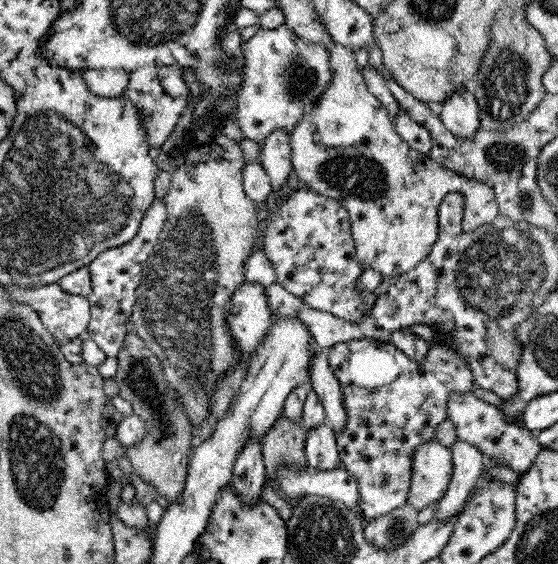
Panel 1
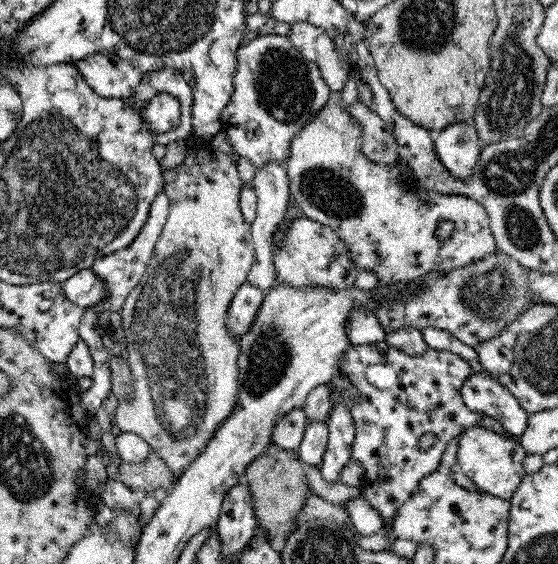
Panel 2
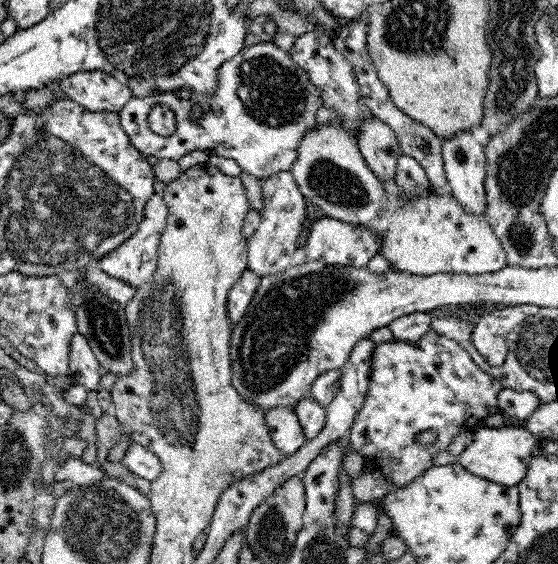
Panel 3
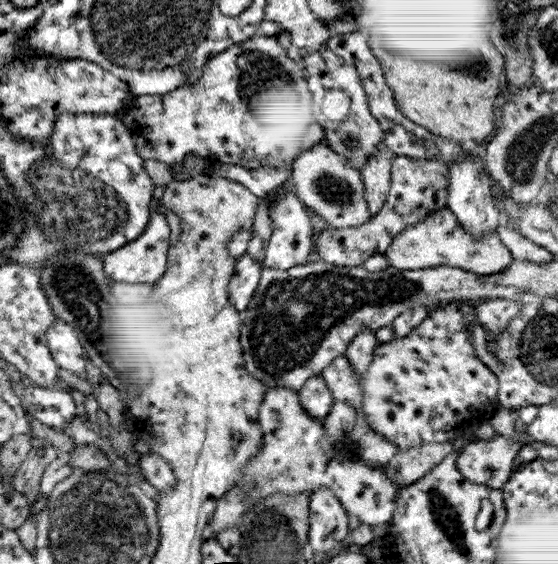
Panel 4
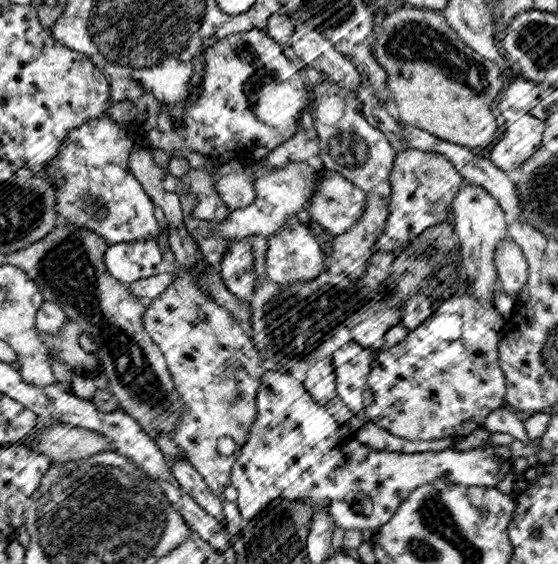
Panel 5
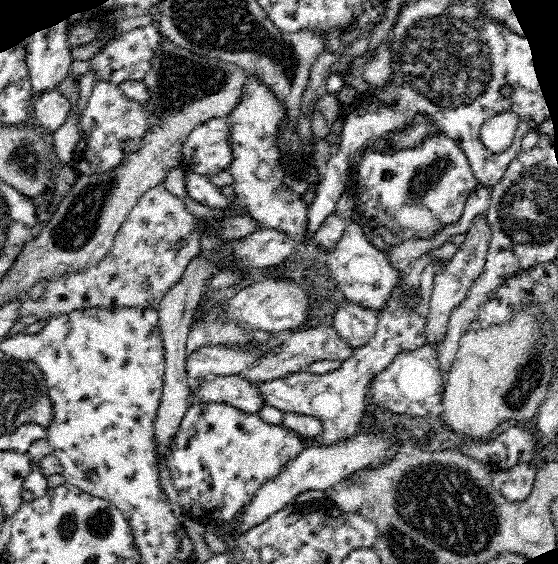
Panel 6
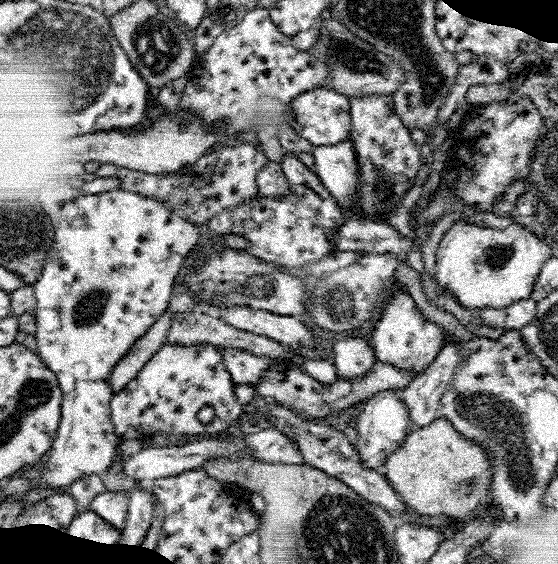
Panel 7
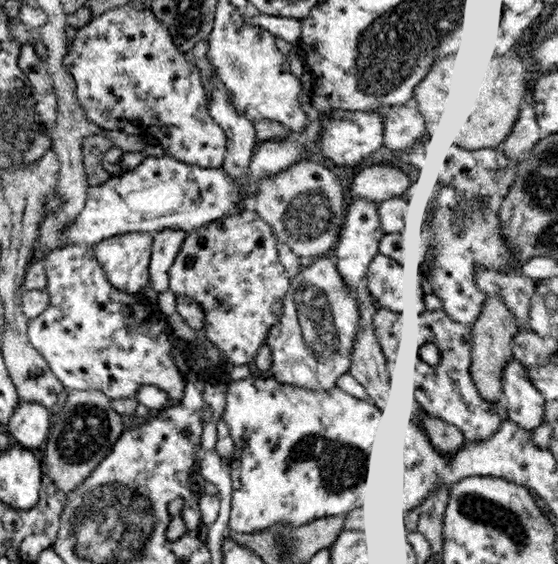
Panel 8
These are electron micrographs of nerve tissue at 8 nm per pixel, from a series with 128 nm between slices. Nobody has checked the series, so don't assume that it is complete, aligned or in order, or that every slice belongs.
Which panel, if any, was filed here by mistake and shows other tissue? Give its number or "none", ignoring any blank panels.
none

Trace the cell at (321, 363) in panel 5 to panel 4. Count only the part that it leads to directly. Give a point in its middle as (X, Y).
(315, 398)

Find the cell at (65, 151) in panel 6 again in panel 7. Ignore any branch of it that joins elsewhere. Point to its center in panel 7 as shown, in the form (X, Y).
(225, 6)

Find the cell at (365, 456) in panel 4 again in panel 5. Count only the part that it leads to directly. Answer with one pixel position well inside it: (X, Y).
(350, 365)

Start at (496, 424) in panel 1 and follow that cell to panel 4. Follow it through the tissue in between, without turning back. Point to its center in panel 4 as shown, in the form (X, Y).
(483, 462)

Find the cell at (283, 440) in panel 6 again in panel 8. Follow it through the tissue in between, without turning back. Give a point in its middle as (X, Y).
(447, 391)

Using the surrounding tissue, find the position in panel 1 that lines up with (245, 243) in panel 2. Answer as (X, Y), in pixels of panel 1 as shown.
(252, 235)

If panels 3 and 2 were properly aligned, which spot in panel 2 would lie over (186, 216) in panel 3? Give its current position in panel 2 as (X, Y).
(185, 210)

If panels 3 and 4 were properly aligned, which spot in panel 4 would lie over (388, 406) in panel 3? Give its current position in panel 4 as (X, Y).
(387, 410)

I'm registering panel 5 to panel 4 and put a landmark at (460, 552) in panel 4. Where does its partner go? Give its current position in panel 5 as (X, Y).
(458, 550)

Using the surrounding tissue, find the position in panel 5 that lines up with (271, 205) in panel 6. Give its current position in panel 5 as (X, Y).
(199, 229)

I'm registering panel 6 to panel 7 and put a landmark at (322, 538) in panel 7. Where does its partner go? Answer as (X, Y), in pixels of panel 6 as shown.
(415, 506)

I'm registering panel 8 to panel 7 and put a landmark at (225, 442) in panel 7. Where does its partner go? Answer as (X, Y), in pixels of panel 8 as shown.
(483, 307)

